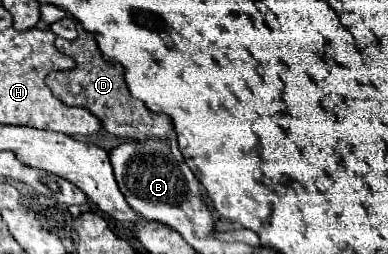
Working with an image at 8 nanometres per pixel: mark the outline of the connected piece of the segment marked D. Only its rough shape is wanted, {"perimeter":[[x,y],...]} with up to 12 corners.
{"perimeter":[[80,29],[56,47],[76,61],[46,77],[64,105],[86,107],[116,137],[166,139],[152,113]]}

